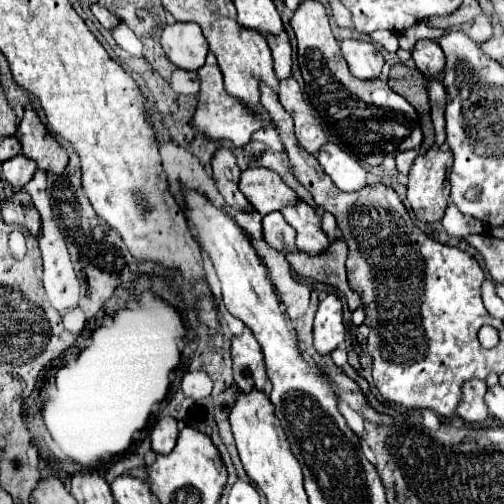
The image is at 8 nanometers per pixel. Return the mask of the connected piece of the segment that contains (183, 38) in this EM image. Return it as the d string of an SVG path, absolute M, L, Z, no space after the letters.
M196 23L166 25L162 33L162 47L166 57L186 71L198 71L208 53L208 43Z

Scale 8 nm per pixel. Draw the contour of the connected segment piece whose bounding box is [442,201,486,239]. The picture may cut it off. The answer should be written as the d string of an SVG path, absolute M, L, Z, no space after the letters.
M452 201L442 217L442 225L450 237L460 237L460 239L464 239L464 235L470 235L470 233L484 233L486 231L482 221L478 221L470 215L464 215Z

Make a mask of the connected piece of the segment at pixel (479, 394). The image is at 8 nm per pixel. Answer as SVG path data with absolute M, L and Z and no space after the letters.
M470 379L462 385L462 399L456 413L464 419L466 425L482 425L488 419L488 407L484 403L486 381Z

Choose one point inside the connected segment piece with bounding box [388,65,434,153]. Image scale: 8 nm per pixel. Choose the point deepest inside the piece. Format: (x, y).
(410, 83)

